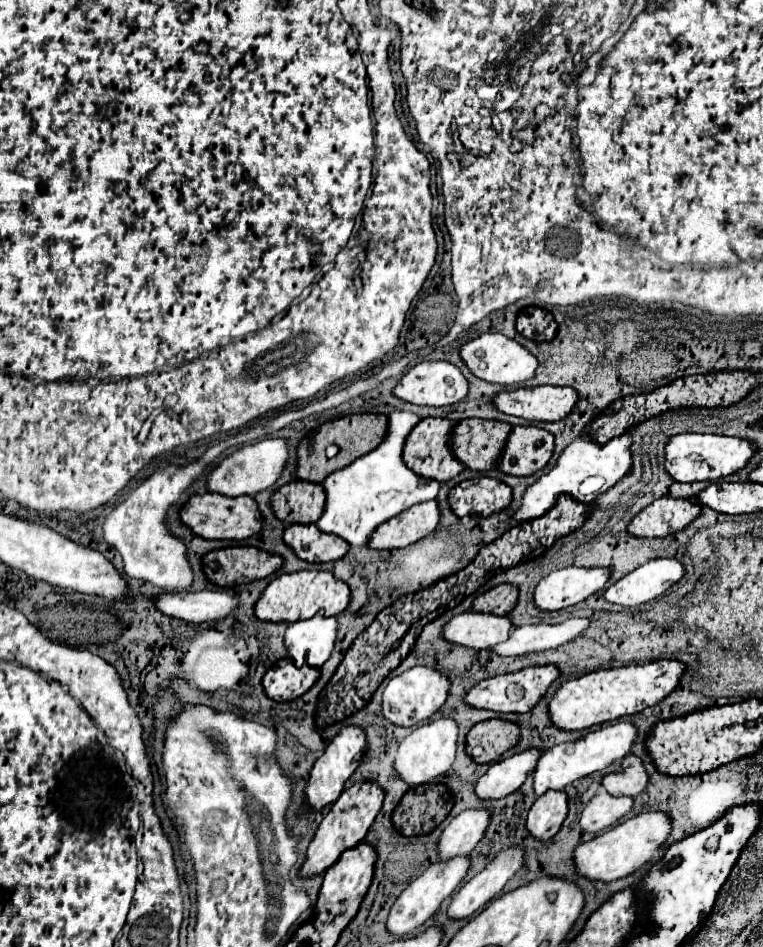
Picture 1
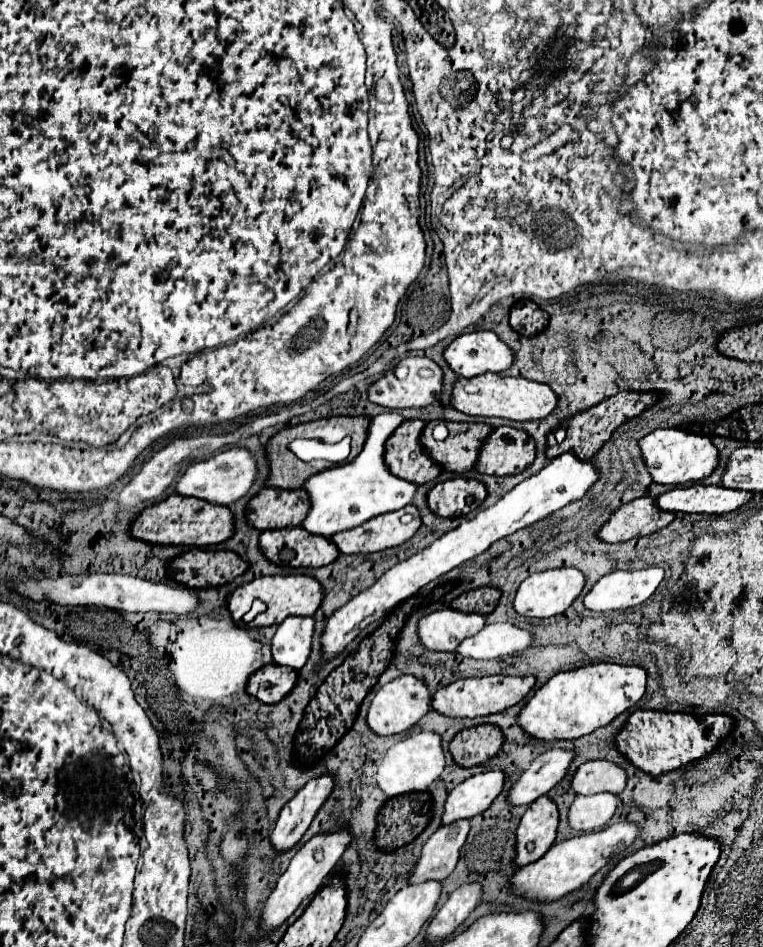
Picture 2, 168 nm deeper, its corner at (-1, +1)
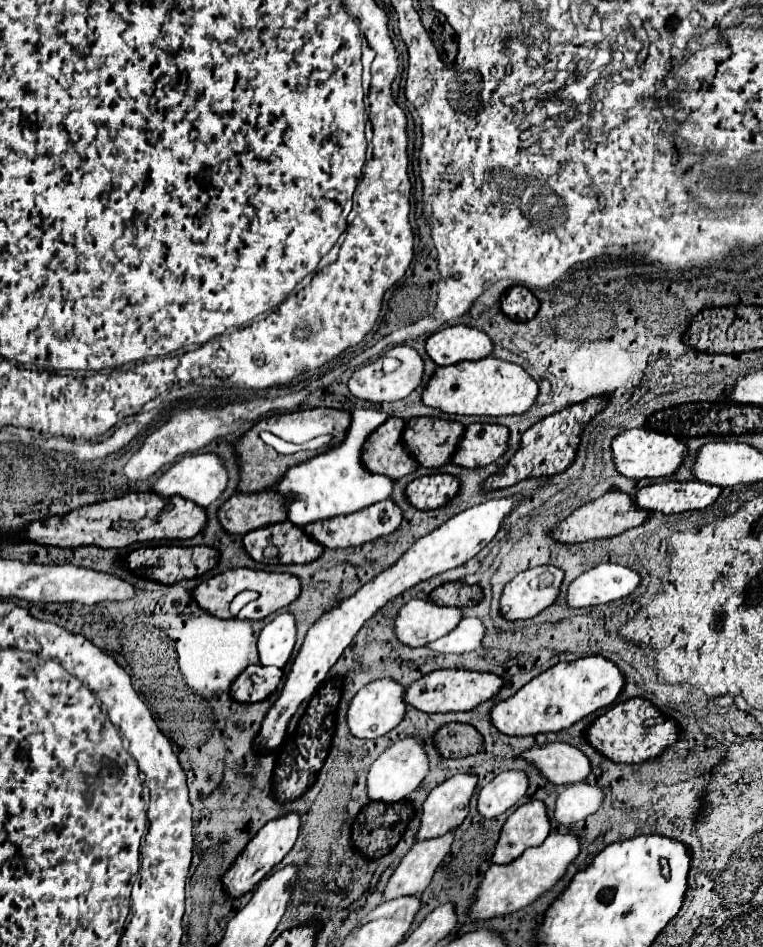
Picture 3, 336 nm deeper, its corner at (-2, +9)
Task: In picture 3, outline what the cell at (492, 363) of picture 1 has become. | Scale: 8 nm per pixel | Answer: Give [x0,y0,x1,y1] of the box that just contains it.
[426,325,492,367]

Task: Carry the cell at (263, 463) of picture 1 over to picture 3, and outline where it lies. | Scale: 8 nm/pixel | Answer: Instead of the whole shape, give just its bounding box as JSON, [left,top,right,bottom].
[150,453,228,507]

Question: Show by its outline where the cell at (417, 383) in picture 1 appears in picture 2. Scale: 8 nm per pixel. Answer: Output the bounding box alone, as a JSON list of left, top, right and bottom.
[369,357,443,409]

